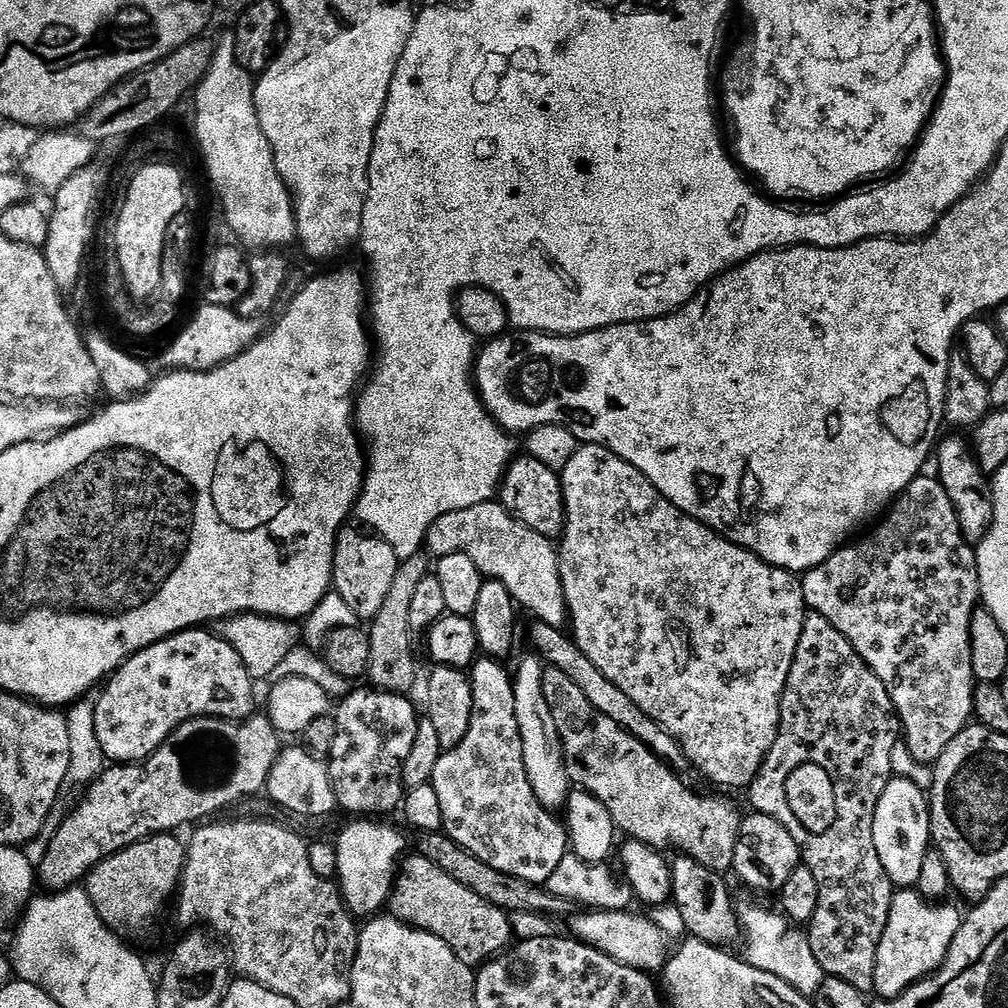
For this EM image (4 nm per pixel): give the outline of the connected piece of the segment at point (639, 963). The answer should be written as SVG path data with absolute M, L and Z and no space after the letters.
M580 910L567 921L569 922L567 931L583 944L597 948L602 954L626 966L637 968L639 972L659 973L667 964L670 955L669 937L664 936L662 930L658 930L656 923L647 915L635 916L634 913L632 910L623 912Z

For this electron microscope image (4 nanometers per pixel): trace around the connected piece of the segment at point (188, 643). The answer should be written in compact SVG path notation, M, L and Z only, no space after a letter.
M203 627L188 628L184 632L176 632L173 636L168 636L165 640L154 642L149 648L143 648L140 652L135 652L133 656L129 656L111 676L108 677L103 685L104 693L101 694L100 700L95 701L96 709L94 710L94 730L98 734L98 742L103 750L105 757L109 761L116 764L134 764L143 762L148 757L153 756L164 743L167 742L169 734L176 729L179 724L184 724L188 720L195 720L198 716L218 716L222 720L247 720L253 715L252 708L252 687L254 681L248 668L242 662L242 658L238 658L238 650L234 650L234 646L230 646L230 642L226 642L215 631L205 630Z

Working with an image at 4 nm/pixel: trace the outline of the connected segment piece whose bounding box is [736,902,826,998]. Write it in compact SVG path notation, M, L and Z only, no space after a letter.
M740 902L736 907L736 916L739 919L742 945L744 944L742 954L745 963L782 978L802 995L813 997L826 977L810 949L807 935L799 929L791 928L779 911L772 912L750 902Z

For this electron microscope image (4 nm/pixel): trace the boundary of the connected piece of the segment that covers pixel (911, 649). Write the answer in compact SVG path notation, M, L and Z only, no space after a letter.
M921 474L910 482L908 489L901 492L891 507L887 509L888 520L881 519L875 525L877 528L865 540L860 540L857 544L848 542L837 548L829 560L803 573L802 583L805 605L822 618L829 620L850 641L854 650L866 662L866 666L880 679L882 686L886 686L886 694L890 694L890 702L896 708L896 719L902 729L903 743L907 744L910 754L914 754L914 758L918 758L918 762L932 766L942 754L942 750L946 750L946 746L950 746L953 738L961 730L969 727L974 716L972 703L976 693L976 684L972 674L970 618L975 614L981 598L975 547L965 540L962 530L958 526L958 514L954 510L954 502L950 502L950 494L946 494L942 482L935 475L928 475Z

